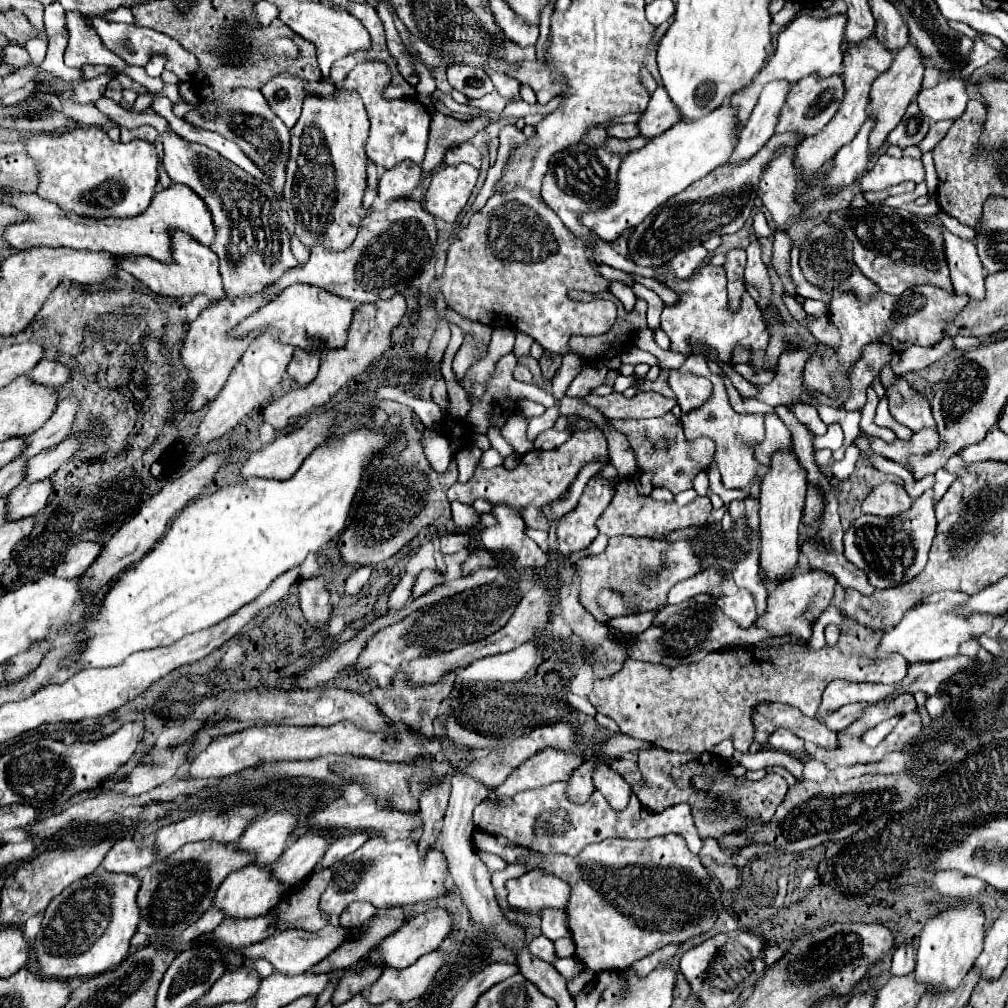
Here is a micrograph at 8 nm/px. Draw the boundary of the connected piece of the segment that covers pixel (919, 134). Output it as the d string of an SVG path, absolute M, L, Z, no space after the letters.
M913 101L913 103L907 107L901 123L891 131L887 143L889 143L889 145L897 145L897 147L919 145L919 141L927 135L927 131L929 131L929 117L923 115L923 113L919 111L917 103Z

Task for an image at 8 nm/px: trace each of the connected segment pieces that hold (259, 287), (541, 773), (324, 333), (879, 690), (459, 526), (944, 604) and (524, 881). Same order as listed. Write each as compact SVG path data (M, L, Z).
M169 125L161 133L161 143L163 167L171 181L189 185L209 205L217 231L211 251L219 257L219 271L227 297L261 293L267 285L273 285L281 273L297 265L297 259L291 253L289 227L281 221L281 203L267 183L253 179L225 157L219 157L213 149L183 141Z
M543 749L543 753L535 753L529 757L519 769L507 777L503 785L499 785L489 797L513 797L519 791L543 787L555 781L567 781L569 773L577 769L583 761L575 757L575 753L559 753L559 749Z
M291 285L291 287L283 289L283 293L279 293L279 297L275 297L275 301L269 301L267 305L263 305L263 309L257 309L255 313L251 313L251 317L243 319L231 331L231 337L247 337L253 331L265 333L265 329L277 329L279 331L279 341L283 341L287 345L293 345L293 347L299 345L301 349L307 349L307 351L323 351L325 347L335 349L335 347L345 345L347 329L349 329L353 311L355 311L355 305L351 301L347 301L339 295L327 293L327 289L315 289L315 285L313 287L311 285Z
M835 679L827 685L827 689L823 693L823 703L821 703L817 715L825 715L827 711L839 709L839 707L855 703L855 701L871 701L871 703L883 701L898 688L899 684L851 683L851 681Z
M453 501L451 511L453 511L453 521L455 521L455 531L463 533L463 531L469 531L479 525L479 513L471 505Z
M941 591L929 595L919 605L909 609L897 627L893 627L883 635L875 657L881 659L891 655L893 651L899 651L909 663L917 663L917 661L949 659L957 655L961 643L977 639L979 635L987 633L993 627L993 617L987 617L985 613L971 613L971 617L963 617L963 613L955 613L955 605L963 605L963 601L967 601L967 593Z
M527 871L519 879L507 881L507 901L513 909L565 909L569 899L569 885L559 877L545 875L539 871Z

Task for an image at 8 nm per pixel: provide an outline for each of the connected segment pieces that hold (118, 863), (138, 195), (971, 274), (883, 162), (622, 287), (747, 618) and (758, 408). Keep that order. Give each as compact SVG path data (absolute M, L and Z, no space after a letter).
M117 839L115 845L109 849L109 853L103 859L101 869L109 873L127 873L137 875L143 869L151 867L151 863L157 859L155 845L143 847L135 839Z
M77 127L73 131L51 135L51 133L35 133L23 139L27 147L27 155L35 161L35 169L39 169L39 185L37 195L57 203L63 211L79 213L81 217L137 217L143 213L157 185L157 151L153 143L147 141L131 141L131 143L115 143L107 137L101 127Z
M943 231L945 237L945 255L951 269L951 281L957 293L963 293L971 299L983 299L985 277L983 263L979 261L973 241L963 241L961 237Z
M881 155L873 169L869 169L857 183L861 191L881 191L887 187L893 187L901 181L913 181L921 183L923 181L923 163L919 159L903 157L895 159L889 155Z
M609 281L609 291L611 291L619 301L623 301L623 305L625 305L627 311L629 311L629 309L635 305L635 301L637 301L635 293L631 291L631 287L625 285L623 281Z
M739 589L735 595L727 597L727 617L733 619L741 629L749 629L755 623L755 603L747 589Z
M725 377L725 386L731 406L738 413L769 413L775 412L775 408L769 407L763 402L757 401L756 398L742 398L737 389L733 386L731 380Z

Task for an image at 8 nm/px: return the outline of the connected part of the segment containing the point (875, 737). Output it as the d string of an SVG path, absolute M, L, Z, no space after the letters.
M887 719L887 721L879 723L875 729L867 731L867 733L863 735L863 741L865 741L869 747L877 747L877 745L891 733L891 729L893 729L895 725L897 725L897 719Z

